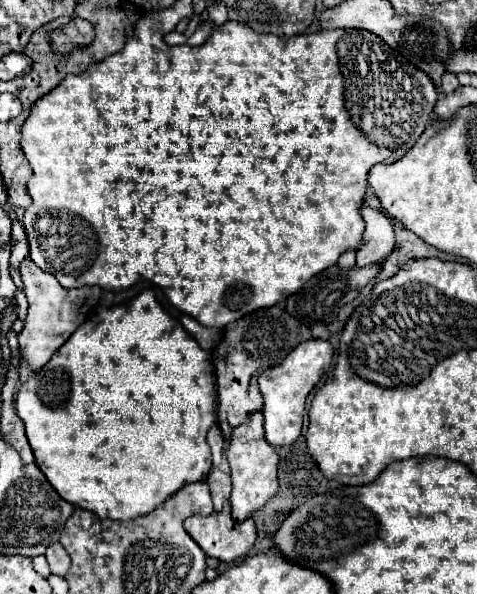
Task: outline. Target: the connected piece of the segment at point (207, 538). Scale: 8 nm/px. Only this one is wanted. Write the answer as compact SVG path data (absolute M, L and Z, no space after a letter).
M228 502L222 512L188 518L184 530L206 552L206 556L222 562L234 562L236 558L246 556L256 542L254 520L246 518L244 522L234 522Z

